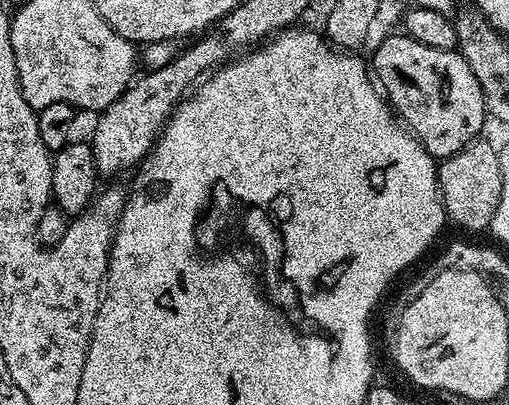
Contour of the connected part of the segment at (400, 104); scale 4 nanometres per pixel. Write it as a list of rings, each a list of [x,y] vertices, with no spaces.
[[[406,33],[391,35],[375,51],[373,75],[396,116],[409,128],[437,161],[456,155],[462,147],[480,138],[483,122],[488,122],[485,97],[469,61],[458,49],[446,51],[421,45]]]

